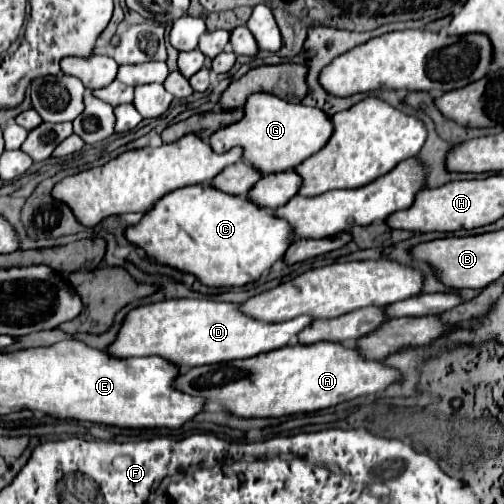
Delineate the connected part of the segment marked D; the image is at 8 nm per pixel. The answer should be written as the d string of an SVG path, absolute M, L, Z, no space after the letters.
M167 299L131 309L125 315L115 341L105 351L119 359L157 355L181 369L187 369L209 363L247 359L279 349L295 341L297 333L311 321L311 317L301 315L281 323L263 323L239 313L235 303L219 303L211 299Z

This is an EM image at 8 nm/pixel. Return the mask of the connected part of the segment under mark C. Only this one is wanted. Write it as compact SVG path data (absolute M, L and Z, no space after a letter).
M191 185L175 189L157 199L157 203L141 217L139 223L125 229L125 237L135 247L143 249L147 259L183 273L191 273L207 287L239 287L257 281L277 261L283 259L291 243L291 227L283 219L275 219L273 213L253 205L247 197L227 195L209 185Z

